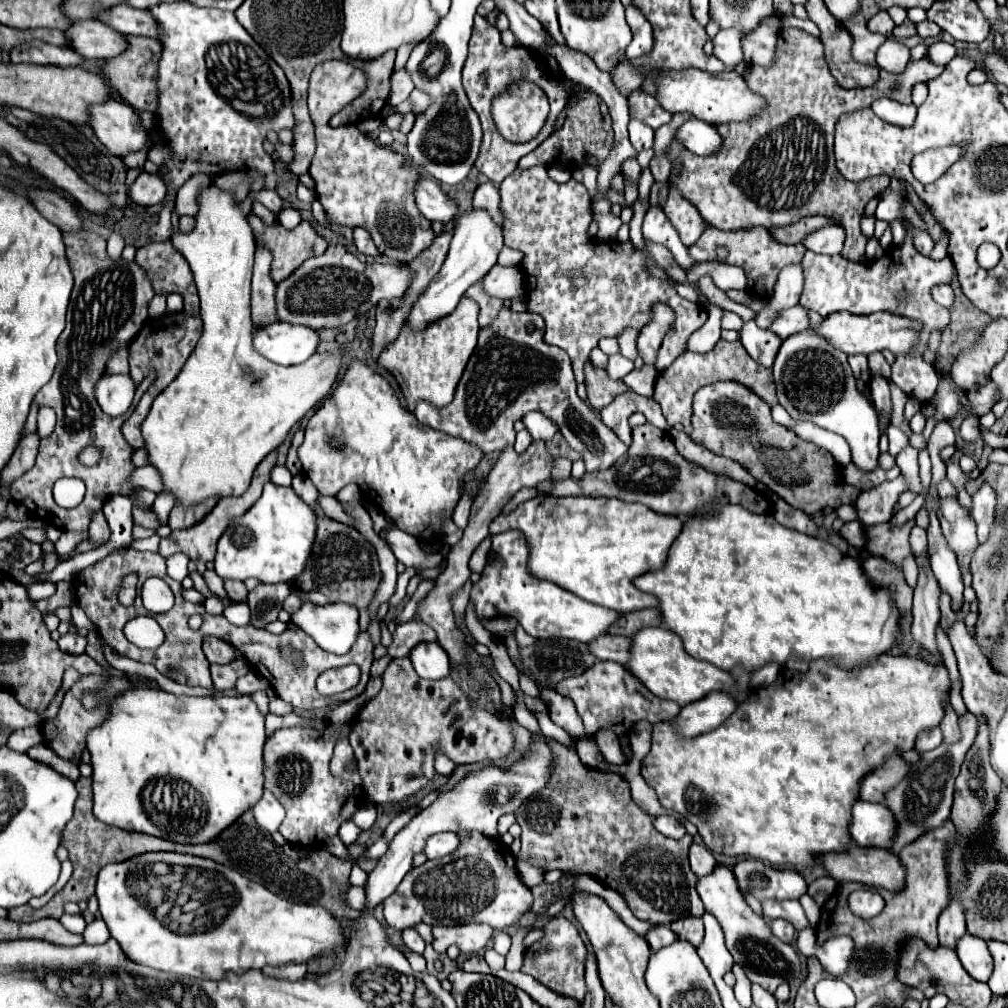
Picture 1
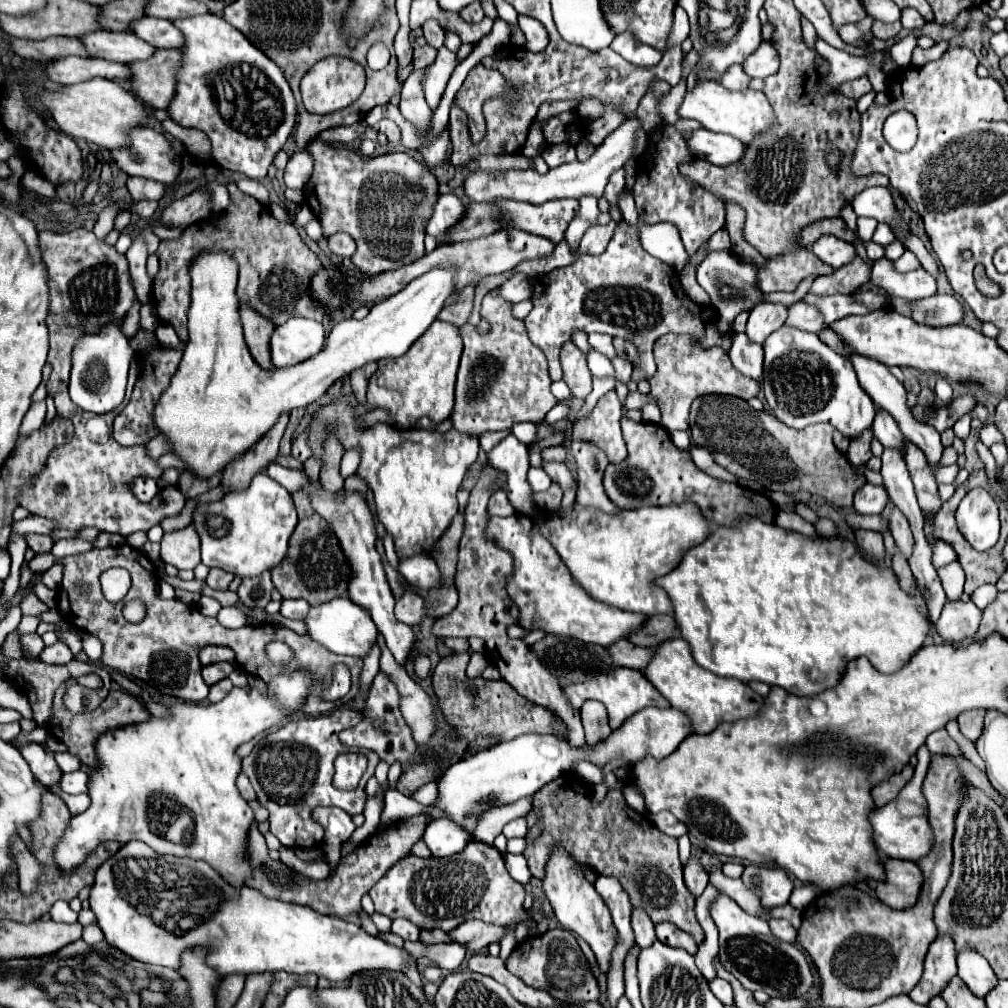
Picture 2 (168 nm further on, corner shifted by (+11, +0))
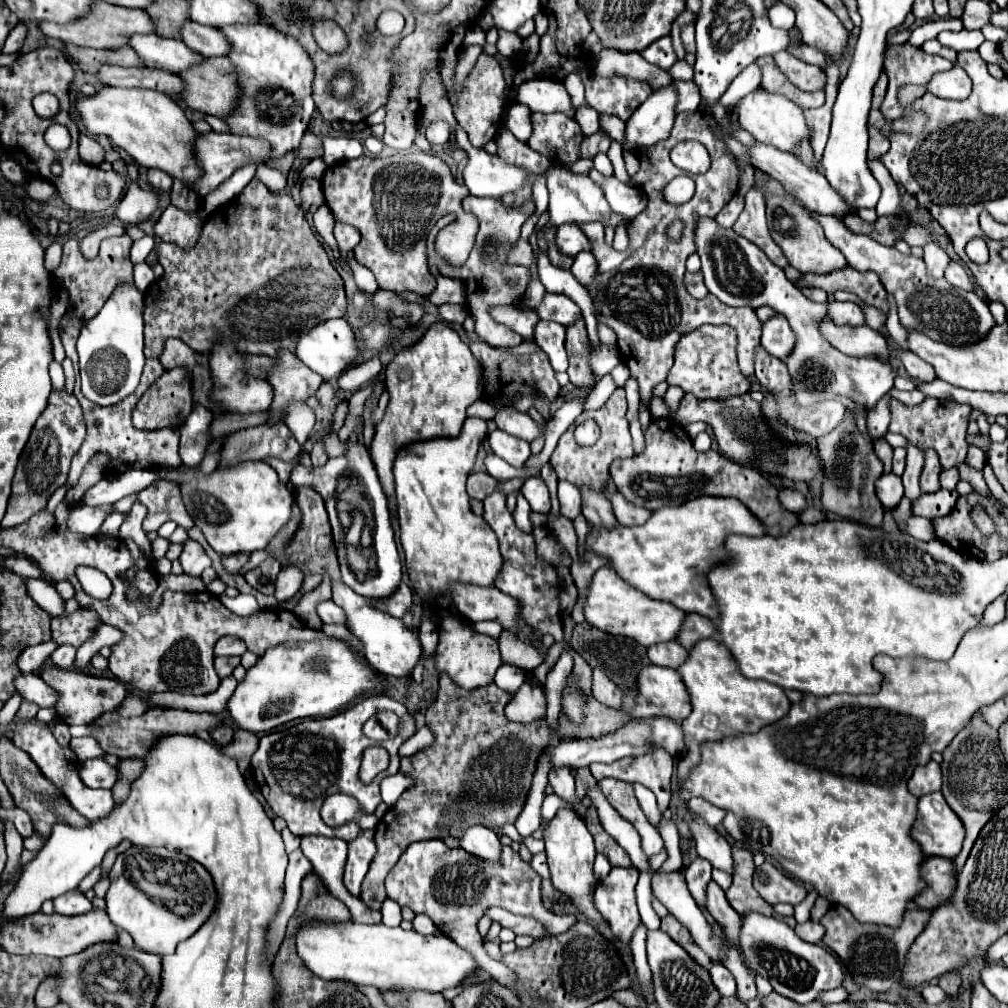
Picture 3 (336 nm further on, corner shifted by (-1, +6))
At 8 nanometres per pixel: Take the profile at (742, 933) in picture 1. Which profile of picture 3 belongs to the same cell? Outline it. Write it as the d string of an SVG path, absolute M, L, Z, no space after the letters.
M748 913L742 917L742 921L744 921L740 933L742 955L752 969L756 969L764 979L770 981L776 993L796 1003L810 1003L822 991L830 991L842 985L844 971L832 951L824 949L822 945L804 943L784 921L778 921L774 917Z

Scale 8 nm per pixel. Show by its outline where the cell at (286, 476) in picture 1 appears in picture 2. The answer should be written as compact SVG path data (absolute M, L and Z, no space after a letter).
M270 463L268 469L266 469L266 475L270 479L274 479L276 483L280 483L284 489L288 489L290 493L298 491L298 489L304 489L308 495L310 495L310 501L312 501L312 507L328 521L332 523L334 527L334 533L338 535L340 539L340 545L342 545L342 551L346 553L348 561L350 561L350 567L352 567L352 577L350 577L350 599L360 605L360 607L366 607L370 611L370 617L372 621L376 623L378 631L384 635L386 639L386 645L388 649L392 651L394 659L398 661L398 665L406 665L410 653L414 651L414 643L416 643L416 635L412 631L412 627L396 621L394 617L394 597L392 597L392 591L388 587L388 581L386 581L386 575L384 575L384 567L382 567L382 561L380 561L380 555L374 547L376 543L376 529L374 529L374 519L372 519L372 513L366 505L366 501L358 495L358 493L342 493L338 497L330 497L324 489L316 491L306 473L304 471L292 471L292 469L286 469L278 463Z

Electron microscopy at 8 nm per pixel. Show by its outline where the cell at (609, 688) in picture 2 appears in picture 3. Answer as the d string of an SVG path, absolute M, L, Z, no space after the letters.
M648 665L638 677L638 699L630 717L666 717L682 723L690 715L690 697L676 669Z

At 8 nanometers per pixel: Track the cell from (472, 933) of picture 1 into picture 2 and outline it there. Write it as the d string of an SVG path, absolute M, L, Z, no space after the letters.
M470 919L470 921L464 921L460 927L452 929L448 935L454 941L458 941L462 947L466 947L470 953L476 953L488 947L490 943L496 943L498 939L502 939L504 927Z

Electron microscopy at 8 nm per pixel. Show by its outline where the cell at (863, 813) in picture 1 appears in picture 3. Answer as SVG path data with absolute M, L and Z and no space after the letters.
M928 793L918 801L918 817L912 825L912 837L928 857L958 855L964 843L964 827L958 815L948 807L942 793Z

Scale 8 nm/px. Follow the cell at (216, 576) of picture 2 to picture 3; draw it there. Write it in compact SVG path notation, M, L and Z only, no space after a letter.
M242 553L242 555L228 555L228 557L222 559L222 565L226 567L226 571L230 571L230 573L238 573L238 571L246 565L248 557L250 557L250 555L246 555L246 553Z

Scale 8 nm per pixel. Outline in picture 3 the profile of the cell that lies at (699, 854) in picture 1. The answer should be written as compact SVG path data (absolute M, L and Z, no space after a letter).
M710 881L706 893L708 893L708 913L716 919L718 925L722 925L726 941L732 947L738 947L738 931L742 929L740 915L730 907L730 903L726 903L724 891L714 881Z

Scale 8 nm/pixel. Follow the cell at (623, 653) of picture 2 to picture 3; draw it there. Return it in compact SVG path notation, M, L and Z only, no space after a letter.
M670 641L670 643L658 643L648 647L648 657L654 665L660 667L670 667L670 669L678 669L684 661L686 661L688 651L678 643L678 641Z

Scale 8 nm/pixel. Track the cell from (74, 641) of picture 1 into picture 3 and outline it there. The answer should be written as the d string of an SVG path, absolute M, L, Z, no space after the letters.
M60 645L60 647L52 653L50 661L52 661L54 667L60 667L60 669L72 669L74 657L76 657L76 649L74 649L74 647Z

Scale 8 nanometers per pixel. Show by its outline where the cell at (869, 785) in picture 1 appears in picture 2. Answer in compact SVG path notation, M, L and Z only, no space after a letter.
M906 765L900 773L892 775L886 781L880 781L878 785L874 785L874 789L870 791L872 793L872 799L874 799L874 805L876 807L882 807L882 805L894 801L896 795L898 795L898 791L910 781L912 773L914 773L914 767L912 765Z

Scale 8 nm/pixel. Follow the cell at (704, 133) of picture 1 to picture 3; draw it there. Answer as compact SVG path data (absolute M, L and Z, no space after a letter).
M756 143L754 147L748 149L750 153L750 161L756 169L772 175L774 179L778 179L792 195L800 197L808 209L816 211L816 213L822 213L822 215L836 215L836 217L846 217L850 215L850 207L846 205L846 201L830 187L830 183L826 181L826 177L806 165L802 165L792 153L782 153L778 151L776 147L768 147L764 143Z

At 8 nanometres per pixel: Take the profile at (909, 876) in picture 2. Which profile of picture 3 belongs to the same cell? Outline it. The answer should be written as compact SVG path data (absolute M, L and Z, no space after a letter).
M928 857L922 863L922 877L926 879L928 887L914 899L914 903L920 909L936 909L940 905L950 903L956 891L956 875L952 859Z

